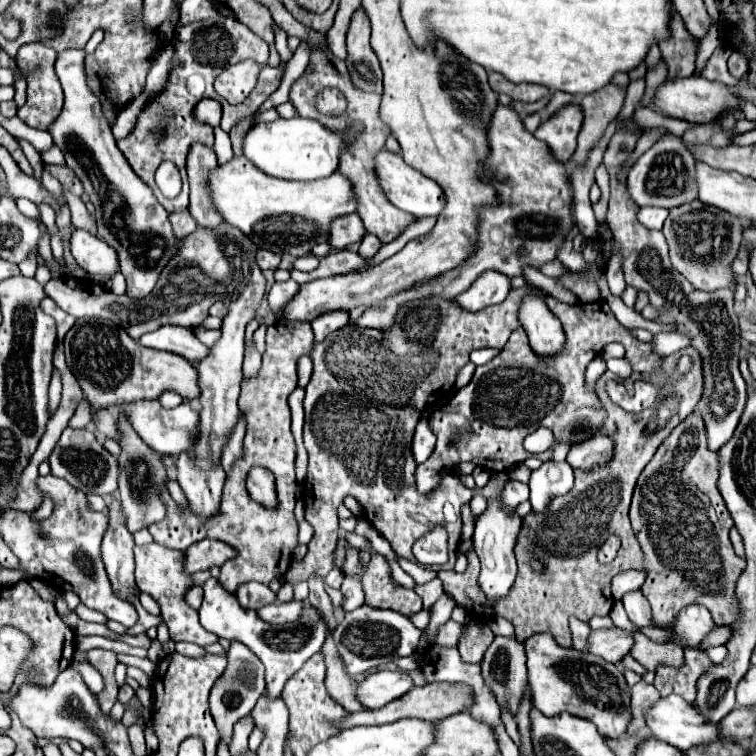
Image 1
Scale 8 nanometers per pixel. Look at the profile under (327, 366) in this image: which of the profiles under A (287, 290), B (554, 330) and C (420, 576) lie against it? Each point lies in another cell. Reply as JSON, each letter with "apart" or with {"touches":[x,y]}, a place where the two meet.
{"A":"apart","B":{"touches":[519,307]},"C":{"touches":[408,560]}}

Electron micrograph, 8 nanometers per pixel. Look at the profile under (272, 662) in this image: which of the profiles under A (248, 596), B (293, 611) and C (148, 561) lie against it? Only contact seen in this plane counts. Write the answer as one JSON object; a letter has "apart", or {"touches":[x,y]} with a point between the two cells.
{"A":{"touches":[241,605]},"B":{"touches":[280,623]},"C":{"touches":[203,626]}}

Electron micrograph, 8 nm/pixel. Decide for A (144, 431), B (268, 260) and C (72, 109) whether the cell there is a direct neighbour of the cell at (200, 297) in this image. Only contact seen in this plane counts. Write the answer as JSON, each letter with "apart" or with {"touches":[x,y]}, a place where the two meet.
{"A":{"touches":[199,424]},"B":{"touches":[257,261]},"C":{"touches":[157,277]}}

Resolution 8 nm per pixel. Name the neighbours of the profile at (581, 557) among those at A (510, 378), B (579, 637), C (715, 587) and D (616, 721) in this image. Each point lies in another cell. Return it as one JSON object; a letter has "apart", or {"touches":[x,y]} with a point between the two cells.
{"A":{"touches":[603,408]},"B":{"touches":[569,626]},"C":{"touches":[635,485]},"D":{"touches":[553,638]}}

